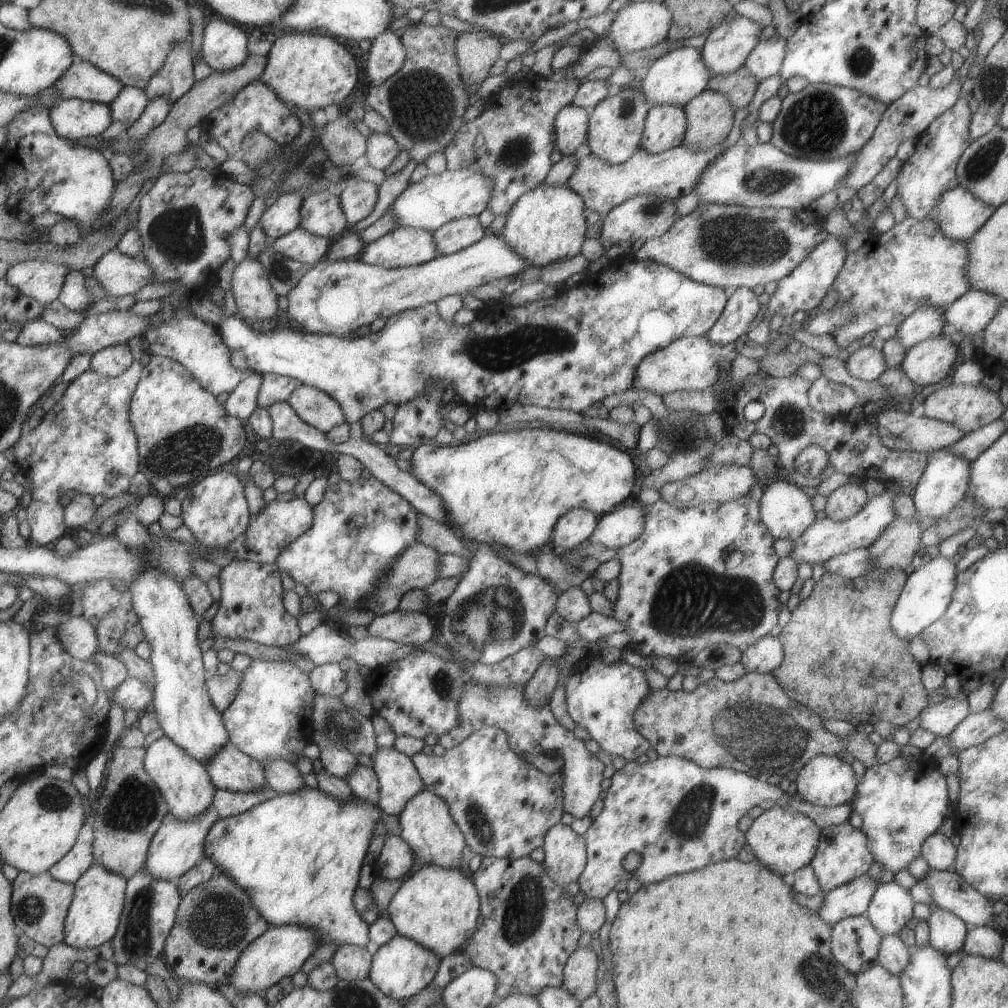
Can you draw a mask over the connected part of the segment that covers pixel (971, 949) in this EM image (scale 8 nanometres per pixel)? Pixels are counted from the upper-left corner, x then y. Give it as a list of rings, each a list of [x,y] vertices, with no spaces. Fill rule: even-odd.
[[[992,925],[968,926],[964,952],[987,959],[1000,959],[1004,948],[1004,938]]]

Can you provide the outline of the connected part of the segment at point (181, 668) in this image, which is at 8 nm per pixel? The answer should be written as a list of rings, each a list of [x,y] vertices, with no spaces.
[[[146,566],[128,586],[145,640],[152,648],[149,660],[154,674],[152,708],[158,716],[158,724],[176,746],[206,766],[210,758],[228,744],[229,734],[206,690],[208,676],[202,660],[203,650],[198,642],[200,618],[190,608],[183,584],[176,582],[170,574]]]

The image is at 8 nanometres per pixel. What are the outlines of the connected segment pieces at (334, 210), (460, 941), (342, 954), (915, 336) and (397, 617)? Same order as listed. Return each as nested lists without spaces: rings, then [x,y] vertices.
[[[318,192],[303,199],[300,208],[300,228],[324,238],[334,238],[347,231],[348,220],[344,216],[340,197],[333,192]]]
[[[427,864],[404,880],[391,899],[387,912],[398,936],[419,942],[420,946],[432,950],[442,959],[450,954],[464,953],[470,944],[478,928],[480,897],[474,881],[460,868],[448,870]]]
[[[345,944],[339,946],[331,962],[342,980],[364,980],[369,978],[373,955],[367,947]]]
[[[924,306],[915,309],[897,326],[895,337],[898,338],[898,342],[902,342],[902,348],[910,350],[910,347],[916,346],[919,342],[936,338],[942,333],[945,324],[943,312],[932,306]]]
[[[398,609],[390,614],[376,615],[367,629],[369,636],[405,645],[424,644],[436,632],[426,612],[402,612]]]

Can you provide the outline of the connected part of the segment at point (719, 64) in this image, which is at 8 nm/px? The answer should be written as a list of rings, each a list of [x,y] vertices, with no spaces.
[[[736,12],[715,26],[700,54],[710,76],[732,74],[744,66],[750,52],[761,41],[762,29],[753,20]]]

